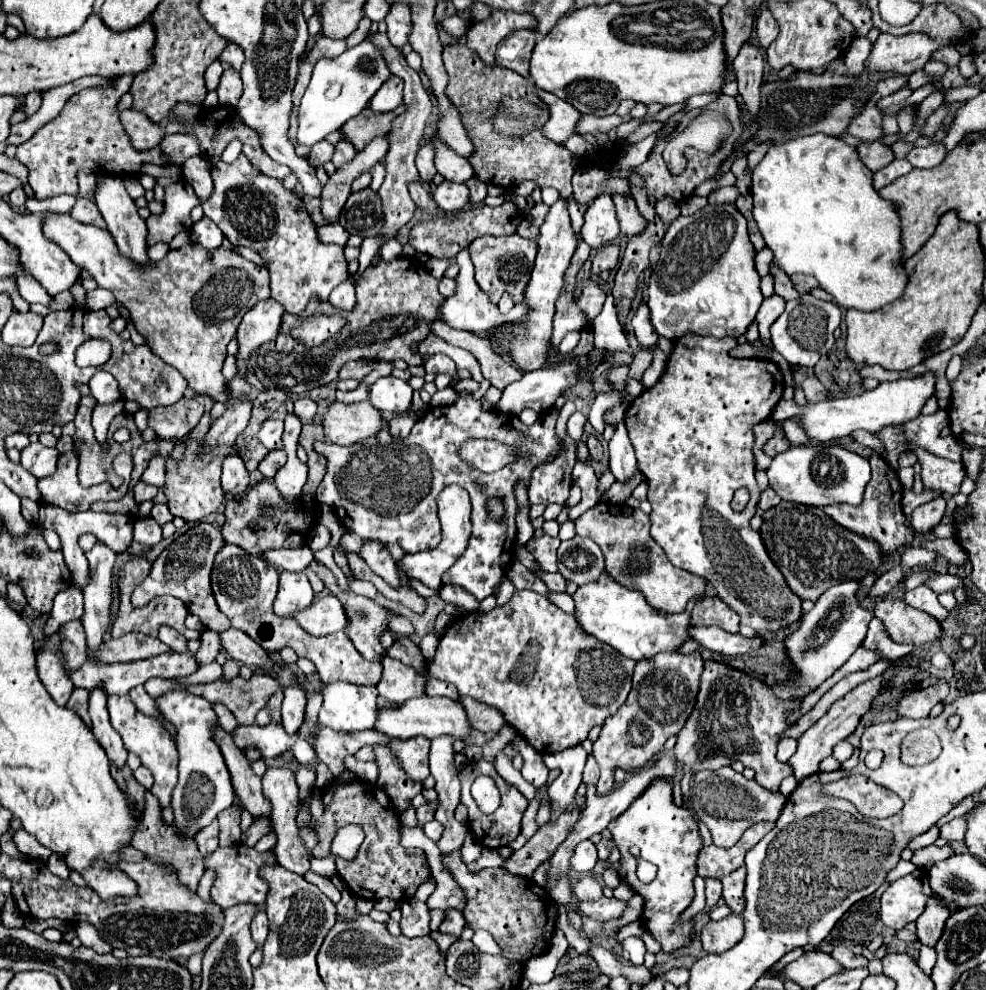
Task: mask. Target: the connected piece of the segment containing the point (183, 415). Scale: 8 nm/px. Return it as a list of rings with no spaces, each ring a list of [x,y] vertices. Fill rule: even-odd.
[[[196,394],[168,408],[152,408],[148,412],[148,426],[154,428],[158,438],[182,438],[196,426],[196,412],[204,412],[204,406],[204,396]]]

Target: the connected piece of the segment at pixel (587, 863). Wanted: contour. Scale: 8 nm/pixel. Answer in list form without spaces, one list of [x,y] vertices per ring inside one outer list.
[[[584,840],[576,846],[574,850],[574,858],[572,858],[572,868],[576,872],[588,872],[594,868],[598,860],[598,852],[596,852],[596,844],[592,840]]]

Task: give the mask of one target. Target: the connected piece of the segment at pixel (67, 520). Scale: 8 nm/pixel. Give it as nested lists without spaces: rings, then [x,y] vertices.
[[[44,504],[40,506],[40,518],[38,518],[38,526],[40,528],[48,528],[48,530],[54,530],[60,540],[62,540],[62,552],[64,552],[64,558],[66,558],[66,566],[70,571],[71,581],[76,584],[81,590],[87,584],[89,564],[86,557],[83,557],[83,551],[79,548],[78,538],[82,534],[94,534],[98,540],[106,542],[106,546],[110,546],[114,552],[124,552],[130,542],[132,542],[132,520],[122,516],[122,514],[106,514],[106,512],[92,512],[92,510],[86,510],[86,512],[64,512],[64,508],[56,508],[54,504]]]

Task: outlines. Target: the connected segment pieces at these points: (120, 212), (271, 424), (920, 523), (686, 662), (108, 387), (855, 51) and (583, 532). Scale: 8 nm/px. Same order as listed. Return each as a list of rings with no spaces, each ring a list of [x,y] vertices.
[[[106,176],[104,178],[104,184],[100,186],[98,194],[96,194],[96,206],[100,210],[100,214],[104,216],[106,224],[108,224],[108,232],[114,236],[120,252],[124,256],[128,256],[130,260],[138,262],[138,264],[148,264],[150,258],[148,258],[148,242],[146,242],[146,222],[140,218],[138,214],[138,208],[134,206],[132,198],[128,196],[128,192],[124,190],[122,186],[122,180],[120,178],[114,178],[114,176]]]
[[[268,418],[268,420],[264,420],[264,424],[262,424],[260,432],[258,432],[258,440],[260,440],[268,450],[280,448],[280,446],[282,446],[282,440],[280,440],[282,428],[284,428],[284,422],[282,422],[282,420]]]
[[[936,494],[936,498],[932,498],[930,502],[920,504],[912,512],[914,530],[920,532],[920,534],[928,534],[942,520],[944,510],[946,510],[946,500],[944,500],[942,494]]]
[[[660,652],[652,660],[640,660],[636,664],[628,700],[604,722],[600,738],[594,742],[592,756],[600,766],[600,780],[596,786],[598,794],[608,794],[614,788],[614,768],[620,766],[630,774],[638,772],[660,754],[670,736],[682,730],[696,702],[702,664],[704,660],[700,652]]]
[[[96,372],[88,384],[90,384],[90,392],[98,400],[98,404],[110,404],[120,398],[116,378],[108,372]]]
[[[866,36],[856,38],[856,40],[850,44],[850,48],[848,48],[846,56],[844,56],[844,60],[848,62],[846,66],[848,66],[852,72],[860,72],[862,62],[868,58],[870,50],[872,50],[872,42],[870,42]]]
[[[598,502],[592,510],[576,520],[576,532],[580,536],[592,538],[600,546],[606,558],[606,570],[620,586],[640,590],[646,600],[658,610],[672,614],[684,612],[690,598],[698,598],[704,594],[704,580],[692,572],[672,566],[672,562],[664,556],[664,550],[652,540],[650,520],[640,508]]]

